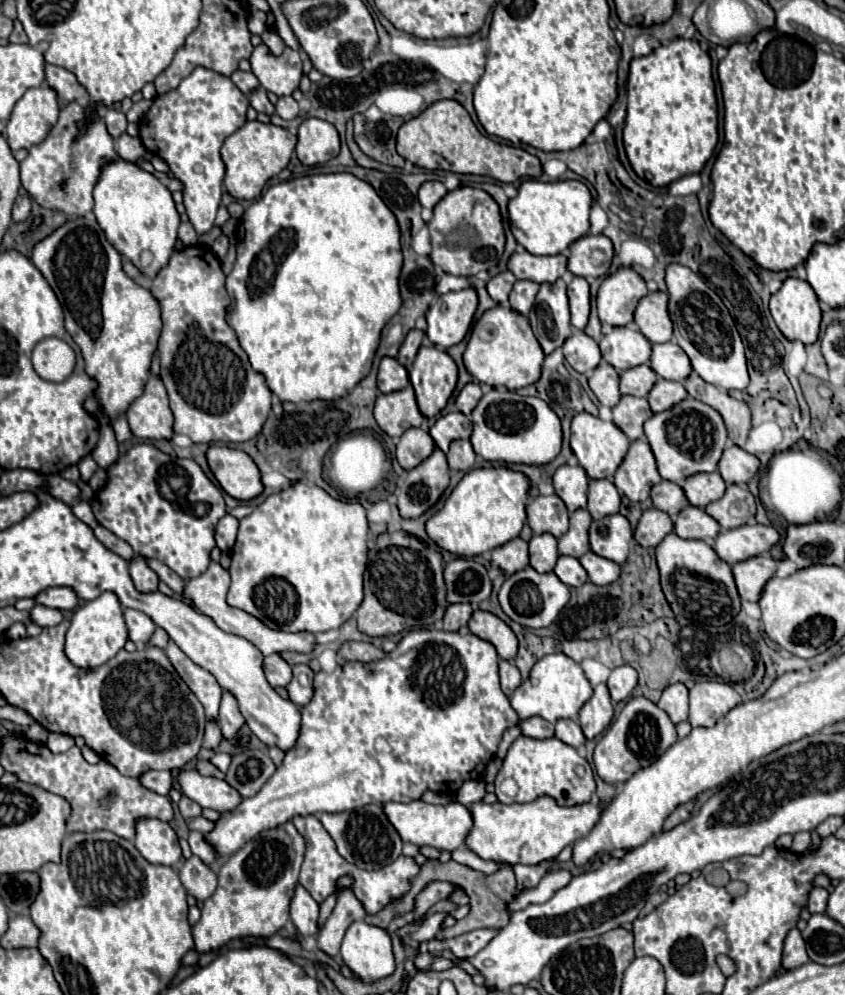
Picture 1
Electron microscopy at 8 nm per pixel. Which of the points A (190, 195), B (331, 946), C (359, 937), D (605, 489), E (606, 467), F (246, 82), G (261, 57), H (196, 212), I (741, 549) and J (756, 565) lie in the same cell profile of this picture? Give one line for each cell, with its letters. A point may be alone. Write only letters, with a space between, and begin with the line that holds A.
A H
B
C
D
E
F
G
I
J

